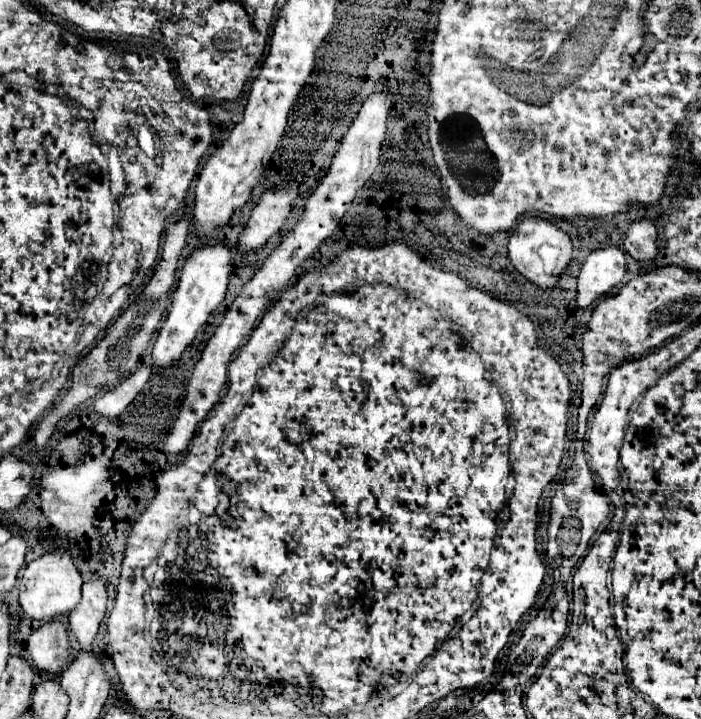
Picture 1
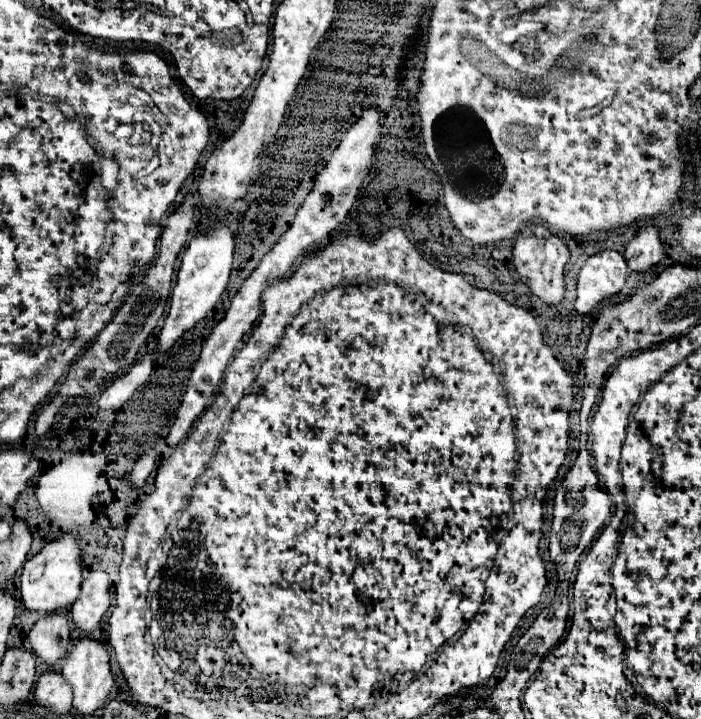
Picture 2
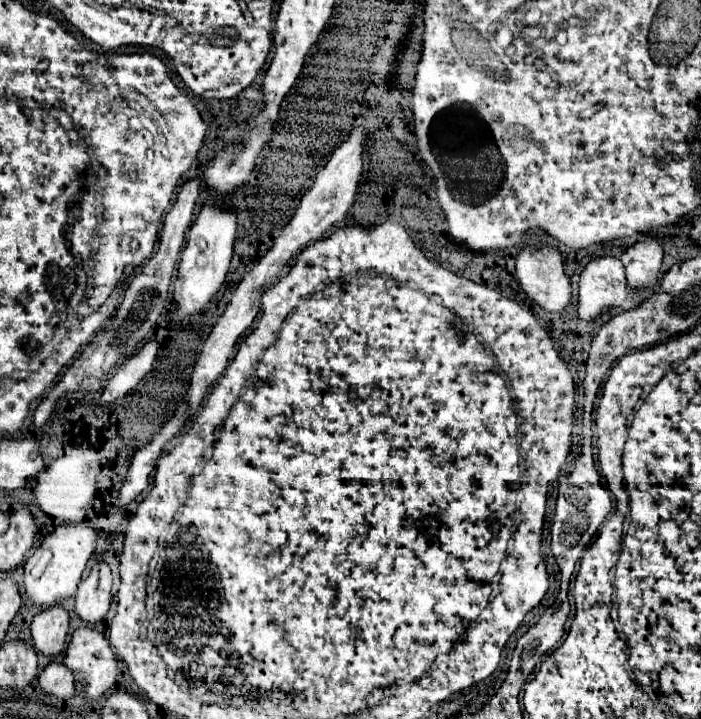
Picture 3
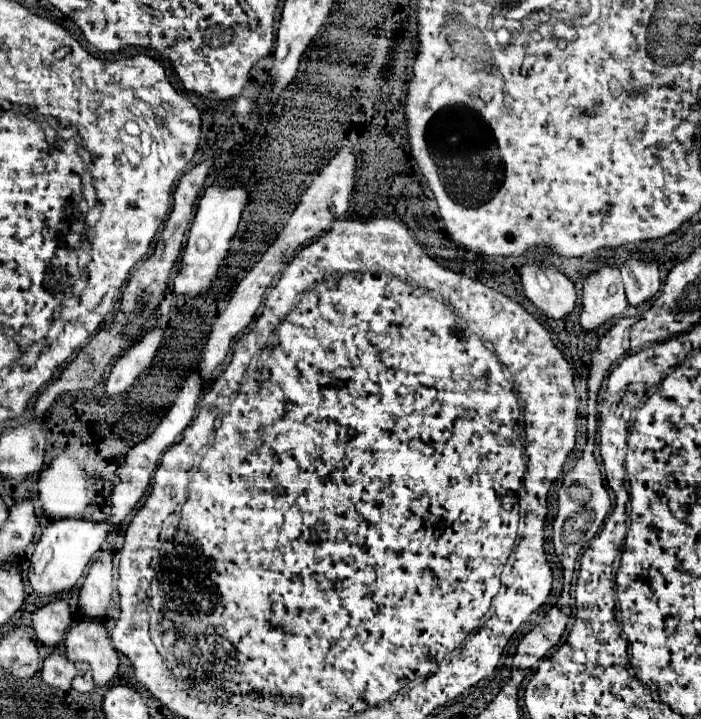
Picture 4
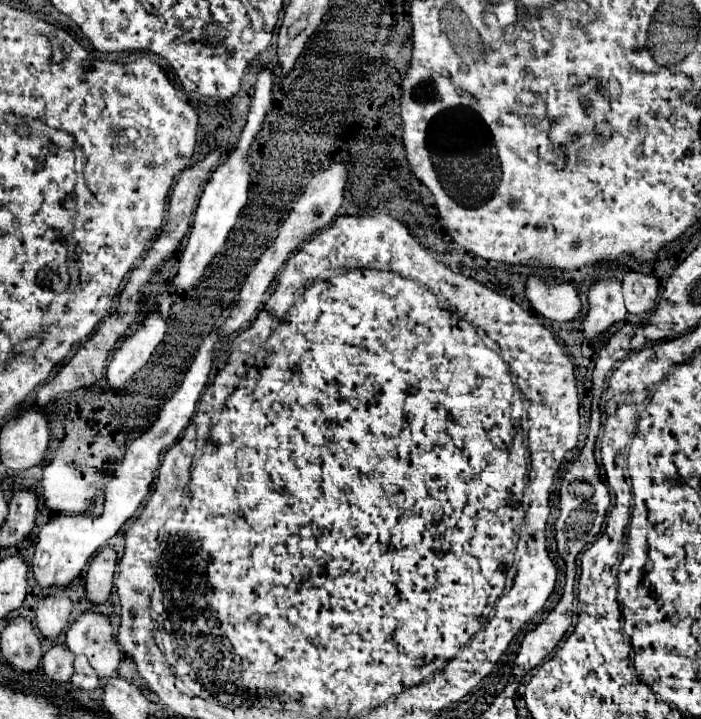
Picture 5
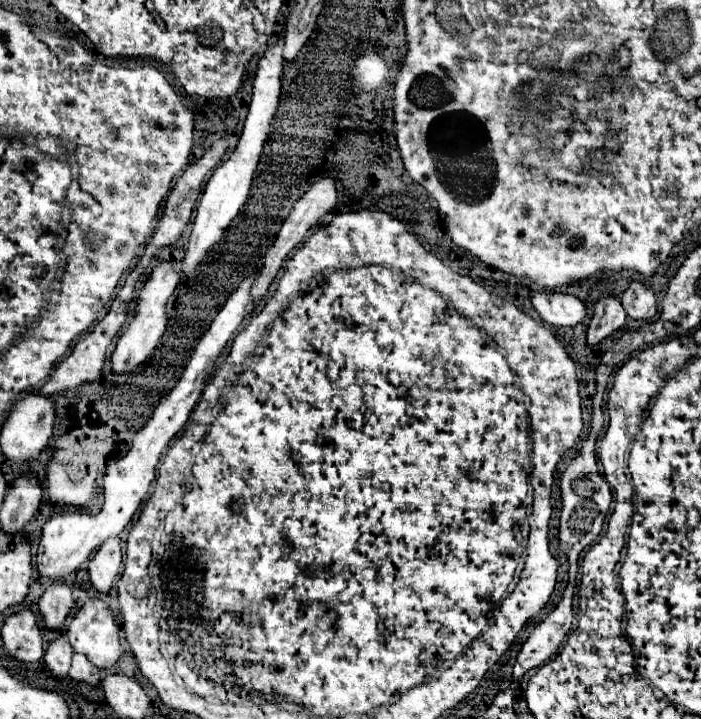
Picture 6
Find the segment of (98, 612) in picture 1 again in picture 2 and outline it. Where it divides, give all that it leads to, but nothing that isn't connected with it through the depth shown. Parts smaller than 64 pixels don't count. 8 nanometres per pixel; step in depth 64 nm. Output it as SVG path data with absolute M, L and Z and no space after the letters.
M98 572L84 578L80 600L76 600L70 608L72 622L84 636L92 636L106 614L110 606L108 588L110 588L110 582L106 574Z

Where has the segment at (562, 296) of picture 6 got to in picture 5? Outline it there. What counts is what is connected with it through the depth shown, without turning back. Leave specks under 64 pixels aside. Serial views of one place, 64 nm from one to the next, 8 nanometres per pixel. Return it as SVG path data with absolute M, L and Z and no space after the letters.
M538 274L528 276L526 298L538 314L554 322L574 320L582 308L578 292L570 282L558 282L556 278Z

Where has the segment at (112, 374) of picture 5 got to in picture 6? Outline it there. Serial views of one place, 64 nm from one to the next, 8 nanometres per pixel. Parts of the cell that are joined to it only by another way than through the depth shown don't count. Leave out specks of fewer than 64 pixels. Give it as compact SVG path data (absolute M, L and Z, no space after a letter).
M170 262L170 264L158 264L158 266L152 270L152 274L150 274L146 286L144 286L142 292L138 294L136 316L134 316L134 320L128 324L128 328L122 332L122 336L118 338L116 350L114 350L112 358L110 358L110 362L112 362L112 372L114 372L116 376L128 374L128 372L136 370L140 364L144 364L144 360L146 360L146 358L152 354L152 350L158 346L158 342L160 342L160 338L162 338L162 334L164 334L164 330L166 330L166 322L168 322L166 312L164 312L164 306L166 306L168 298L172 296L174 288L178 286L178 282L180 282L180 276L178 276L178 272L174 270L174 264L172 264L172 262Z

